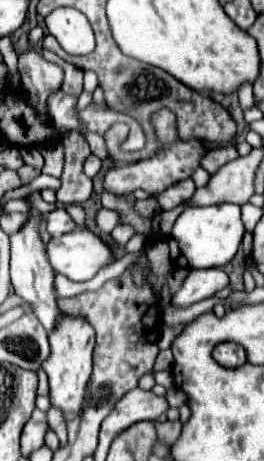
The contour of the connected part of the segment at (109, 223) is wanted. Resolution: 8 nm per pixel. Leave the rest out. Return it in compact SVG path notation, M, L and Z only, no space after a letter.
M100 208L96 214L96 226L100 230L100 234L110 234L118 224L118 214L114 210L106 210Z

